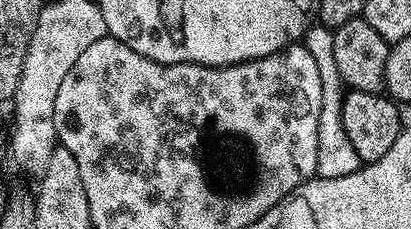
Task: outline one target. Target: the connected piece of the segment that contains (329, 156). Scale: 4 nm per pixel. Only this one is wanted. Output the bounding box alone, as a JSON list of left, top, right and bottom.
[303,25,363,179]

